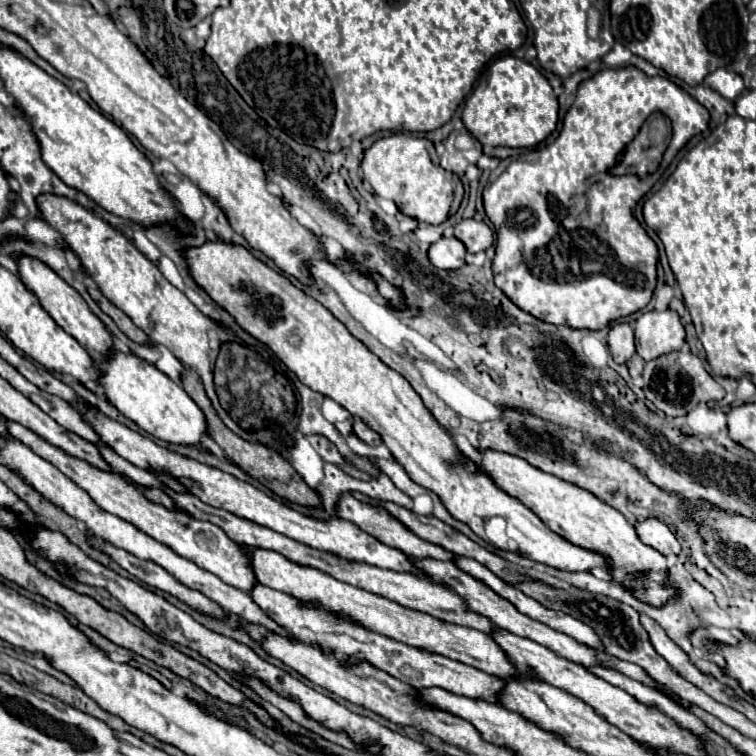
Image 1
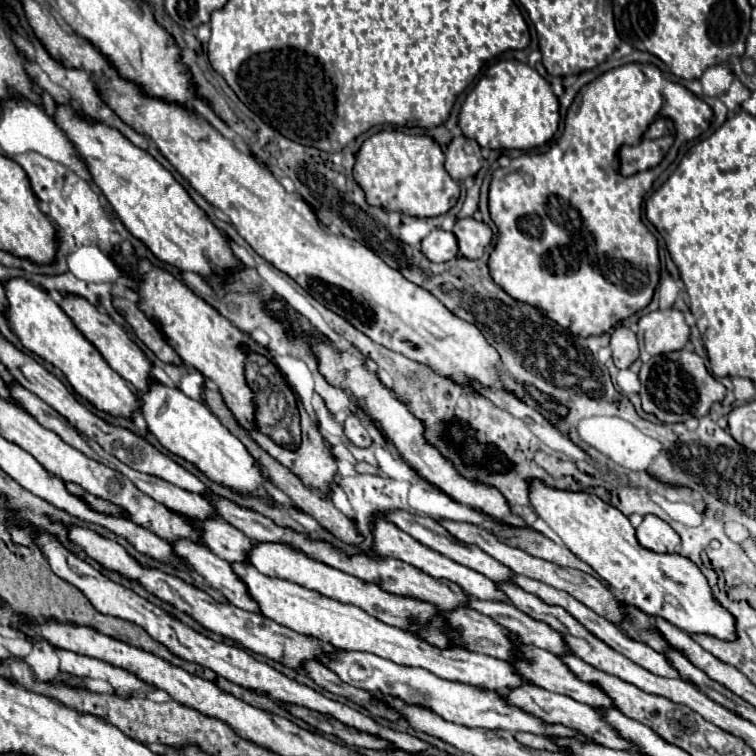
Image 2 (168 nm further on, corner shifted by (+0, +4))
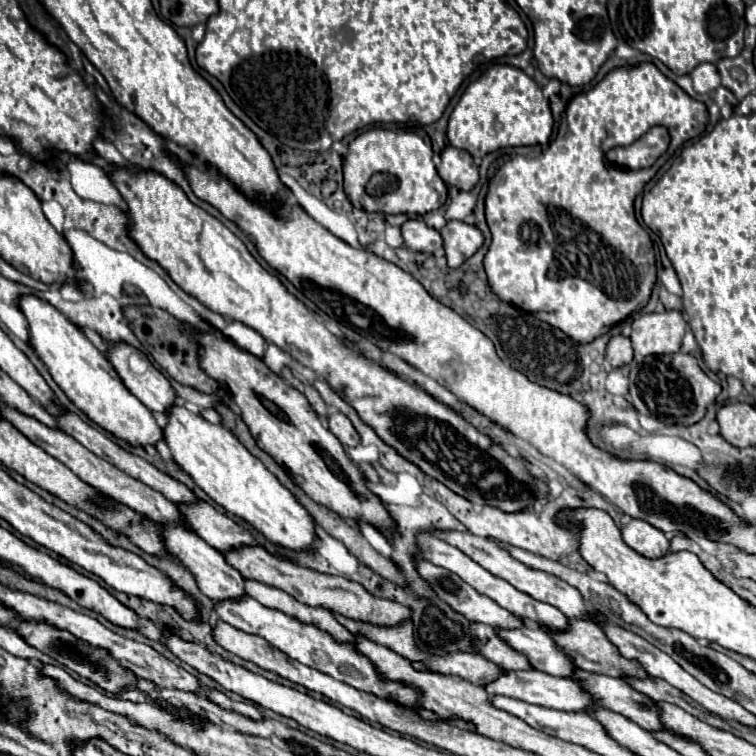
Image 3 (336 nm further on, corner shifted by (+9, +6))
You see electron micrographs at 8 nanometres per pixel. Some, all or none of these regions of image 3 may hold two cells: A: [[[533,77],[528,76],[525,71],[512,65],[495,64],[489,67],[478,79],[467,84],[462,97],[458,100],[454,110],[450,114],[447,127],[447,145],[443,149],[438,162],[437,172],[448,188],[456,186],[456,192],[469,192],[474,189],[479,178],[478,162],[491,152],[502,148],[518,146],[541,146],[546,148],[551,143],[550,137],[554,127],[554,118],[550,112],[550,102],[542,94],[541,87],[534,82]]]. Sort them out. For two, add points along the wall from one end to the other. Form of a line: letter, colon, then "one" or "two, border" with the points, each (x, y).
A: two, border (447, 144), (465, 149), (477, 160)

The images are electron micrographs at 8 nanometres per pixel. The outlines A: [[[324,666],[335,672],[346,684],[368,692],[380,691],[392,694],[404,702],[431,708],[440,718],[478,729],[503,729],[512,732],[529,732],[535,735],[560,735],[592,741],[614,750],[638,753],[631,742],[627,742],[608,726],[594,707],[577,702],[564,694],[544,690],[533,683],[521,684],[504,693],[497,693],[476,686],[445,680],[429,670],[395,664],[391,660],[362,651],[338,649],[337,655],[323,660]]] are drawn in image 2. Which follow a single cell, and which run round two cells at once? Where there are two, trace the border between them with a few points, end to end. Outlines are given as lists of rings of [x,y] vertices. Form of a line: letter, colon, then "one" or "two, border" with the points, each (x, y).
A: two, border (502, 693), (502, 697), (510, 705), (549, 723), (562, 724), (574, 729), (586, 739)

